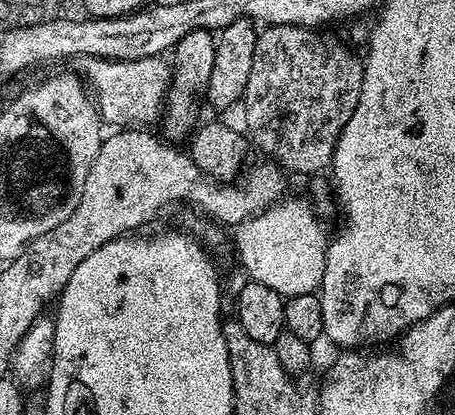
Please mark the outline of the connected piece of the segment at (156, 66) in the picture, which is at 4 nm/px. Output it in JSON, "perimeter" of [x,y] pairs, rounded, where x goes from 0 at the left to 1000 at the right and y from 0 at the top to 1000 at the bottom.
{"perimeter":[[[363,135],[319,137],[288,147],[242,147],[237,140],[211,140],[189,157],[187,202],[202,217],[204,241],[215,258],[215,280],[242,306],[330,306],[354,284],[365,251],[365,224],[374,217],[376,159]]]}

